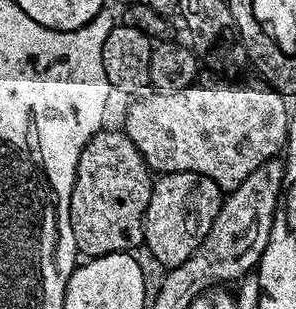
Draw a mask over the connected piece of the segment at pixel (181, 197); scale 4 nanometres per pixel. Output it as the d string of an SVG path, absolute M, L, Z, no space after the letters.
M185 171L184 173L162 173L154 179L154 188L148 201L146 220L144 221L144 247L150 250L150 255L162 266L169 269L180 265L195 253L201 245L212 221L222 208L223 192L216 181L204 177L200 173Z

